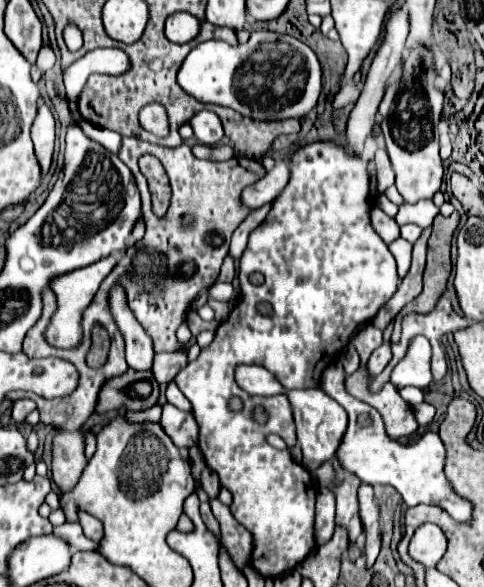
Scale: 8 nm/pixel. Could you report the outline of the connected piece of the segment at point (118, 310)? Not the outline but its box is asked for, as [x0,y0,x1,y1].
[110,285,154,369]

